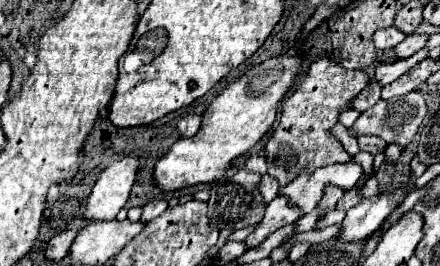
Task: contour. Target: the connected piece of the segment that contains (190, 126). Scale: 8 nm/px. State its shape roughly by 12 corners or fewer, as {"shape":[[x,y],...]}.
{"shape":[[188,115],[178,121],[182,137],[192,137],[200,129],[200,117]]}

